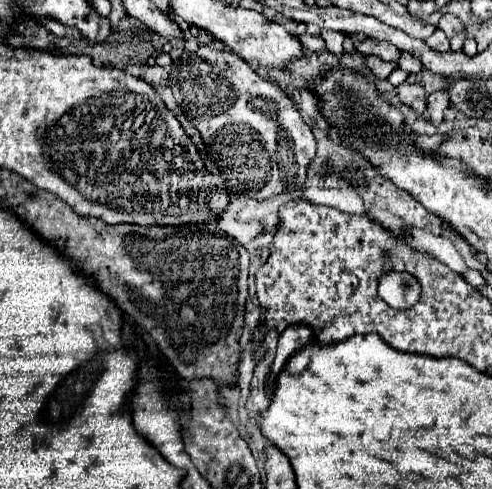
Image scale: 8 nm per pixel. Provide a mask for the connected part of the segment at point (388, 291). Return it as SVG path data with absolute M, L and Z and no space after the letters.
M388 273L378 285L378 295L396 309L410 309L420 297L420 285L408 273Z

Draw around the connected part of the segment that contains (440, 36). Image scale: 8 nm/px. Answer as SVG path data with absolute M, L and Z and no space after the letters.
M436 29L428 39L426 43L434 49L434 51L450 51L450 45L448 45L448 37L444 35L442 29Z

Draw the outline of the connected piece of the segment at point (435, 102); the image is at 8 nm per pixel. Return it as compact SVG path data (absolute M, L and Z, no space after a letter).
M434 91L432 95L428 95L428 117L432 121L432 125L440 125L444 119L444 109L450 105L448 101L448 91Z

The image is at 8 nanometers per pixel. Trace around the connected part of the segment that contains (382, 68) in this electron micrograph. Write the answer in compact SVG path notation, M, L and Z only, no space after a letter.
M368 57L366 59L366 67L374 73L376 79L388 79L388 75L398 69L398 63L396 61L382 61L378 57Z

